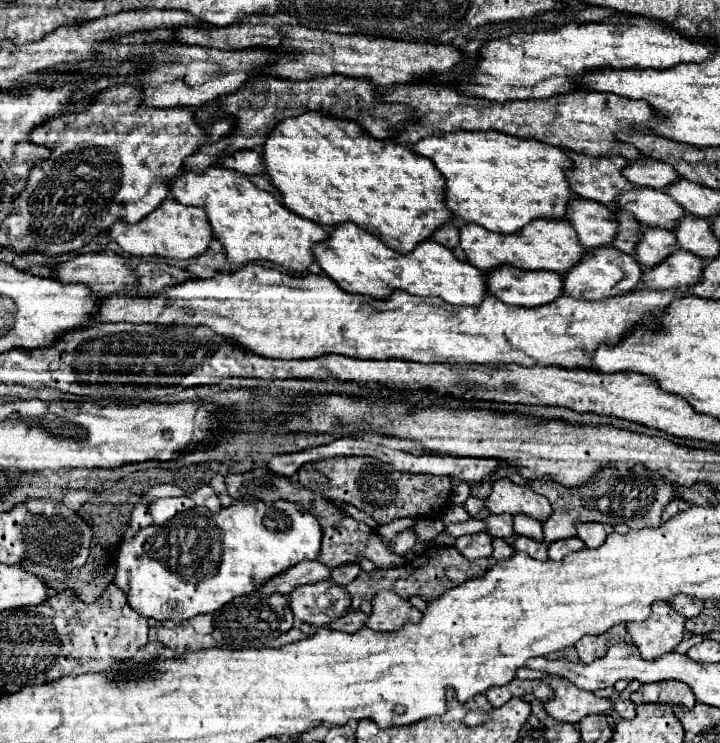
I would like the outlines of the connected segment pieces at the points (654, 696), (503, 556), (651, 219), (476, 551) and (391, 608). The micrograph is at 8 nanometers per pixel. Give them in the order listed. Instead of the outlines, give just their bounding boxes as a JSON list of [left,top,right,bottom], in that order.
[[631,680,695,708],[493,538,515,562],[615,188,683,228],[455,532,491,560],[367,592,423,632]]

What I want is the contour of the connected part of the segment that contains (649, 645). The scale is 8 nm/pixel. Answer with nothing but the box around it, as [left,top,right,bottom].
[627,602,685,660]

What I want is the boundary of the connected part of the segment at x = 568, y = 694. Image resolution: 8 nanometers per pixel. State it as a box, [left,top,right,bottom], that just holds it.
[545,676,611,724]

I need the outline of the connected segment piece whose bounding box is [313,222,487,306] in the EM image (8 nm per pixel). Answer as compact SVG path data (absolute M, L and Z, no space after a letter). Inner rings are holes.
M349 222L333 226L329 238L313 246L313 254L321 270L333 278L339 288L373 298L385 298L399 288L417 296L439 296L455 306L477 306L487 290L485 274L481 270L469 262L457 260L449 248L443 248L435 240L417 244L409 254L399 254L387 248L377 236Z

